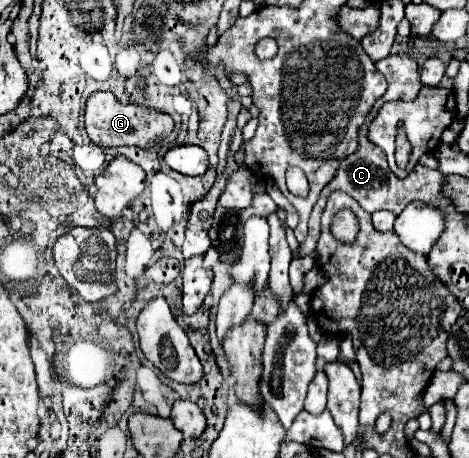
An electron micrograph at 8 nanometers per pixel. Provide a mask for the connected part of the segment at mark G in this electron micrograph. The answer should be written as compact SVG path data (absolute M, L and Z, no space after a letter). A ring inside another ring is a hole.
M95 92L87 100L85 108L87 136L101 148L109 146L139 146L151 148L155 142L167 138L173 130L173 118L155 108L147 108L135 102L121 102L111 92Z

